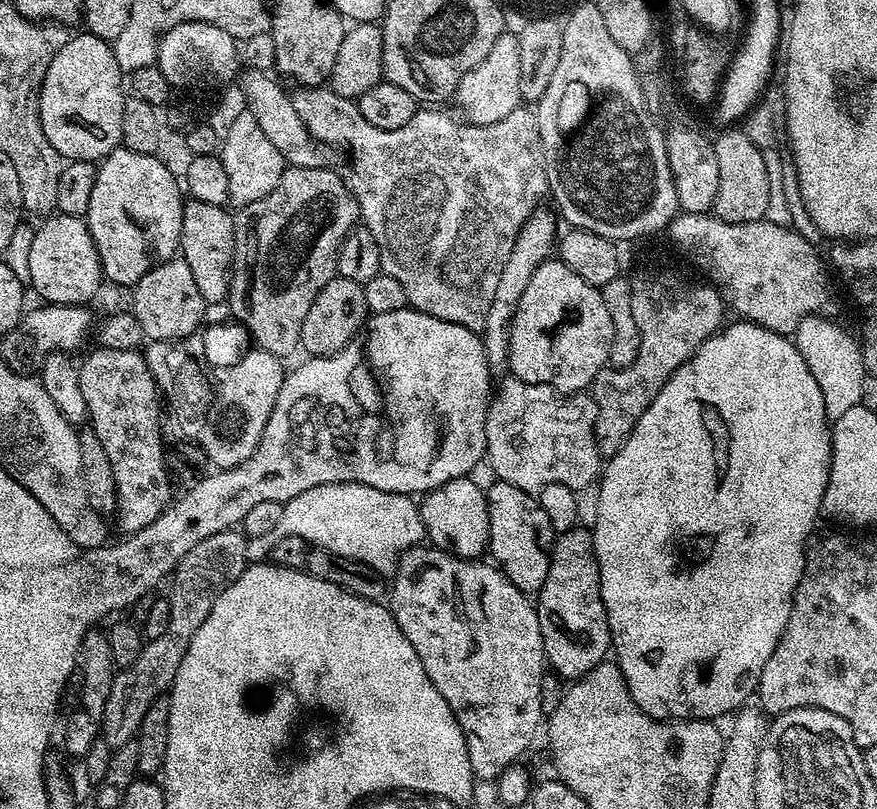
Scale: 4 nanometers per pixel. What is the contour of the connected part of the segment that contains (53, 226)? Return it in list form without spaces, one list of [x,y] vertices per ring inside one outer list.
[[[52,214],[45,220],[48,221],[33,234],[28,244],[27,283],[31,291],[33,288],[41,296],[41,301],[49,304],[87,305],[92,302],[88,300],[99,294],[102,285],[98,250],[94,246],[87,219]]]

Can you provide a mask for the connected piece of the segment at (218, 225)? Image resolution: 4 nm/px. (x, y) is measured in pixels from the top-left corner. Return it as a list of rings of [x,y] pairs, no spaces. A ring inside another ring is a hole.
[[[189,199],[182,214],[182,234],[179,255],[190,266],[198,294],[202,294],[205,305],[223,305],[228,298],[228,287],[232,281],[232,259],[234,258],[234,216],[227,207]]]

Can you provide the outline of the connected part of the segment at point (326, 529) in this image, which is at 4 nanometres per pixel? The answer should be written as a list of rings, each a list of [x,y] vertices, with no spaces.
[[[327,484],[302,490],[298,498],[284,503],[279,521],[267,539],[287,536],[297,536],[311,547],[342,554],[342,558],[366,562],[366,566],[381,574],[395,573],[400,555],[425,539],[420,509],[411,495],[374,490],[374,486],[365,484]]]

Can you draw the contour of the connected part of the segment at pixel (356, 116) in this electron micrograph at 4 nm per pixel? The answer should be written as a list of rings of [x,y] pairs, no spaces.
[[[300,86],[295,90],[291,93],[294,110],[313,140],[325,146],[348,147],[352,155],[346,183],[360,208],[363,227],[374,234],[380,247],[380,271],[402,282],[409,305],[417,312],[473,330],[483,329],[518,230],[532,211],[541,207],[540,199],[549,195],[535,111],[527,112],[527,107],[521,106],[506,114],[502,122],[473,124],[440,112],[444,110],[418,110],[402,130],[378,130],[362,118],[356,100],[342,98],[331,87]]]

